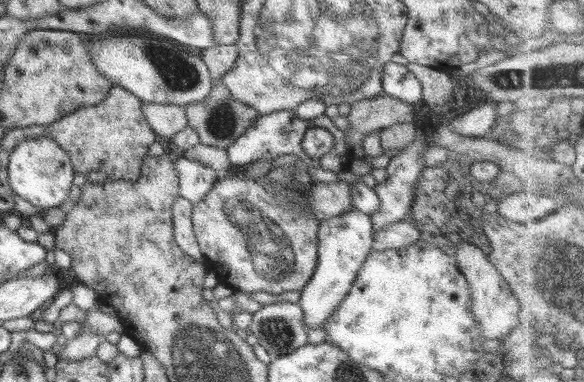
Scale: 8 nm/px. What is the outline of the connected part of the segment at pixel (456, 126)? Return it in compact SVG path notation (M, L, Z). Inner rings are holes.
M487 100L464 114L458 114L451 121L450 127L462 136L484 137L496 124L498 124L497 104Z

